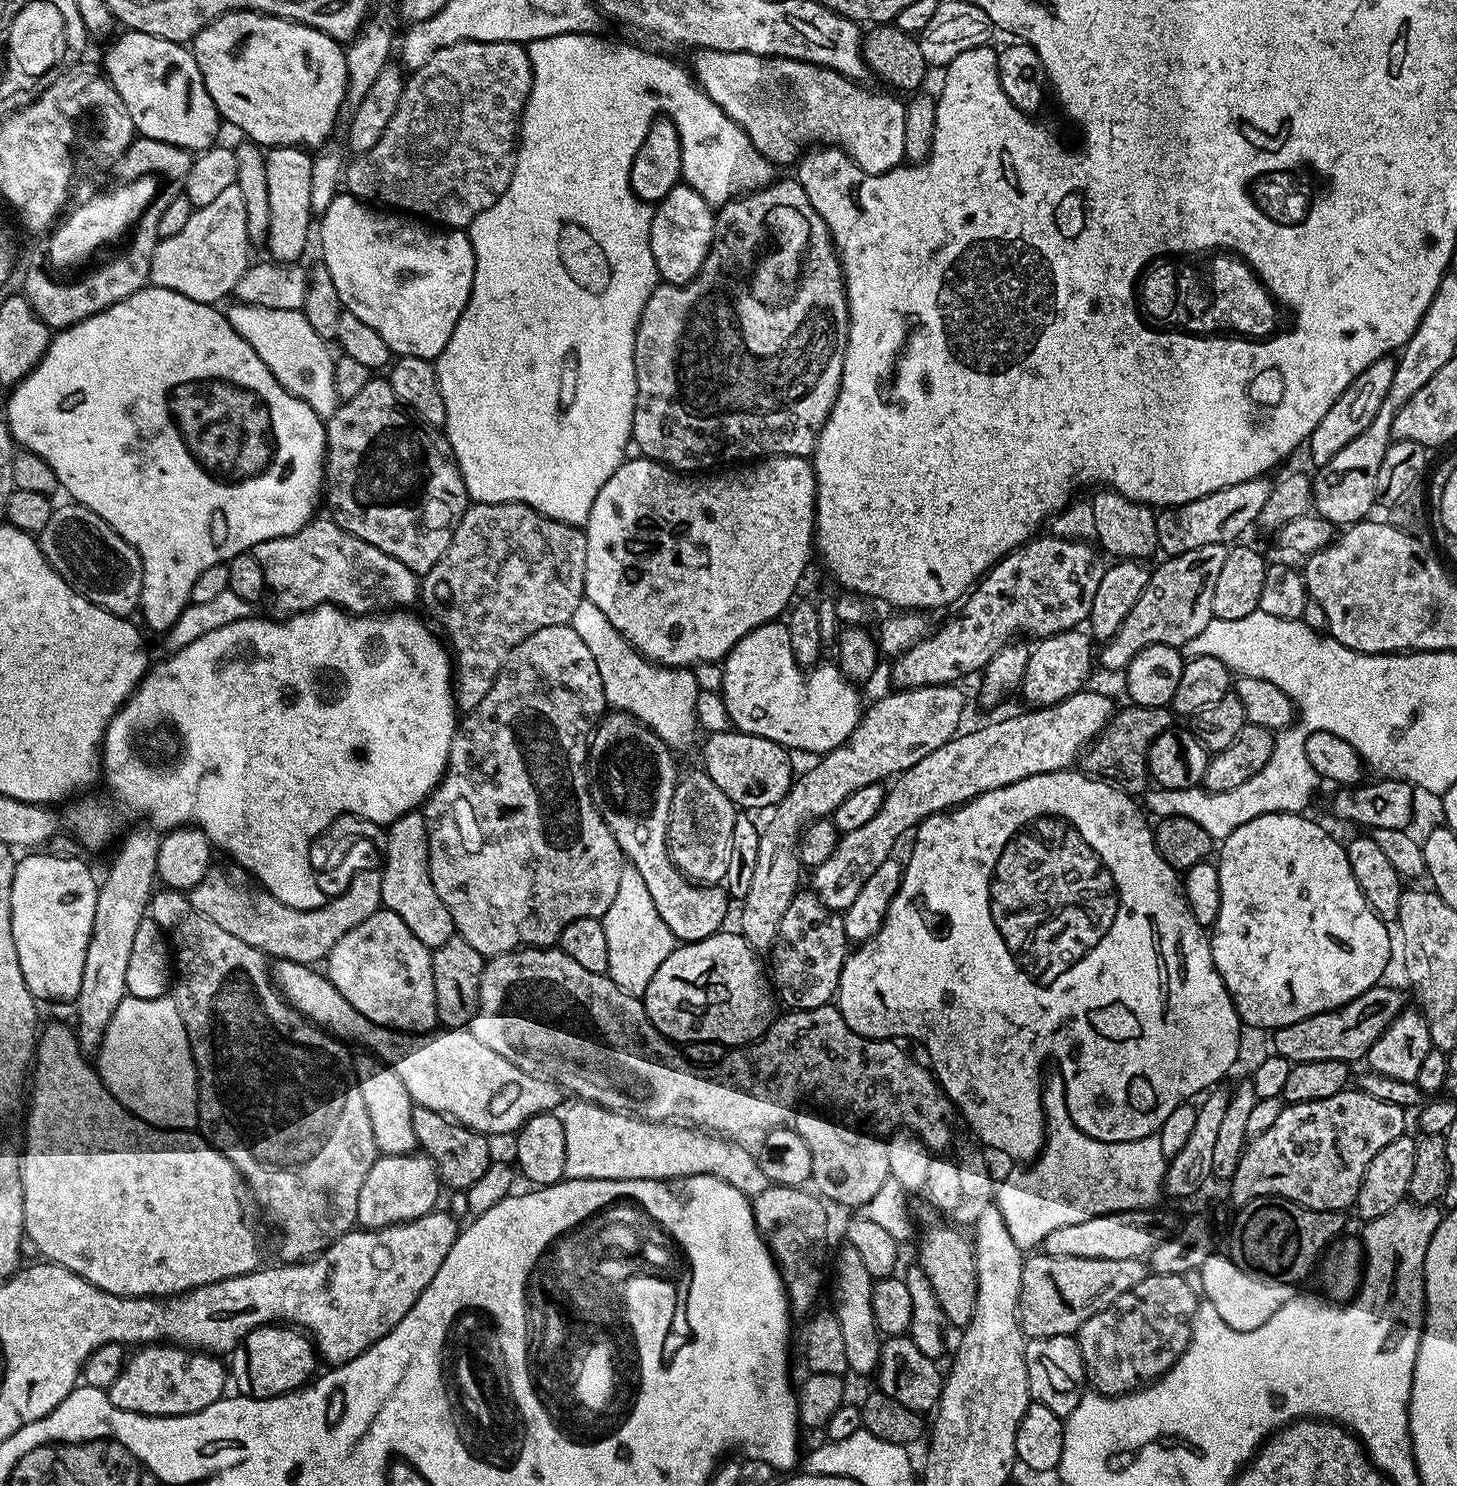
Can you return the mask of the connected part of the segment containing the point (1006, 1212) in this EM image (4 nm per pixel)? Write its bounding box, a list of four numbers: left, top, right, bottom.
[994,1070,1166,1249]

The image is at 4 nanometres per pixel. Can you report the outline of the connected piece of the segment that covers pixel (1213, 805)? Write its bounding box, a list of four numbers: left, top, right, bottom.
[1144,710,1320,840]

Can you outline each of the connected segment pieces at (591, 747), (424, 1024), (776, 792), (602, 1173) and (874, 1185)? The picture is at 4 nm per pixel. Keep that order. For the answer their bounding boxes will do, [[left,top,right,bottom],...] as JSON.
[[588,710,730,944],[326,906,437,1034],[702,730,794,810],[562,1102,770,1198],[794,1112,890,1210]]

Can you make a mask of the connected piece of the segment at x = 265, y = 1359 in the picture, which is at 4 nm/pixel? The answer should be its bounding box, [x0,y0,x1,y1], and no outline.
[230,1323,318,1400]

